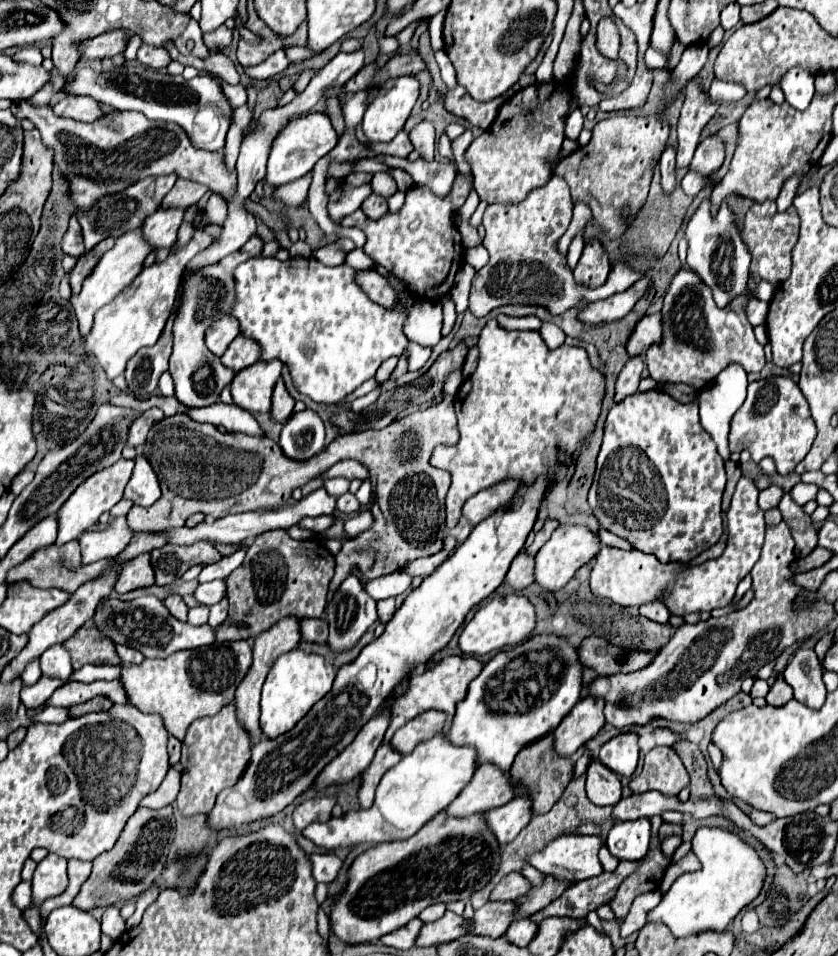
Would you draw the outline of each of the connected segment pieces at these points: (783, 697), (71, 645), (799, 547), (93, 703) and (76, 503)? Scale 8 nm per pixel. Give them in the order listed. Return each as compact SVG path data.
M781 676L777 678L777 682L771 686L769 694L765 696L767 704L771 704L771 706L783 706L783 704L787 704L791 698L793 698L793 690L791 690L791 686L789 686Z
M81 626L69 640L63 642L63 646L71 654L73 670L83 668L85 664L121 664L115 644L93 626Z
M783 494L779 506L783 520L789 524L795 538L795 560L803 560L817 546L817 526L809 520L799 504L791 500L789 494Z
M95 696L83 704L77 704L71 708L71 718L89 714L89 712L101 712L101 710L109 710L113 706L113 702L107 696Z
M121 458L119 462L115 462L113 466L99 470L97 474L93 474L93 478L87 478L75 492L73 496L67 498L65 506L61 506L61 510L57 510L57 524L59 524L59 536L55 546L63 546L69 540L77 540L77 536L85 530L89 530L103 512L111 510L121 498L123 498L123 490L131 478L133 472L133 460L125 460Z

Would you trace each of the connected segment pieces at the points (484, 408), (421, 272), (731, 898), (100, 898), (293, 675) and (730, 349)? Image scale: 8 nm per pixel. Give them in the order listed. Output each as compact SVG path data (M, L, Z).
M493 318L479 334L479 364L467 382L461 384L455 396L457 420L461 438L455 446L439 445L430 458L431 465L451 472L451 488L445 498L447 528L453 528L461 516L461 506L467 498L483 488L515 478L519 484L535 484L539 476L549 478L549 486L555 486L567 478L571 464L561 462L559 454L575 458L591 440L595 424L605 398L605 376L589 360L589 354L581 346L547 348L537 330L505 330Z
M461 174L457 176L455 186L447 198L435 196L427 186L414 185L407 190L405 204L399 212L388 212L379 220L371 220L359 208L345 216L341 224L361 228L367 236L363 252L379 262L387 272L393 272L397 278L401 278L413 294L437 300L451 290L457 268L463 262L463 244L461 234L453 224L453 210L463 206L469 190L471 180Z
M699 828L691 840L693 854L703 864L701 870L681 874L663 894L661 902L647 914L647 922L669 926L675 938L695 936L697 932L723 932L737 912L747 906L761 890L765 866L757 852L737 834L721 828Z
M165 806L161 810L139 808L125 824L117 846L113 846L109 854L101 854L93 860L93 872L75 896L73 906L77 906L79 910L91 910L95 906L113 906L145 892L161 876L173 838L175 818L171 806Z
M295 648L279 656L261 692L261 730L269 738L277 738L279 734L291 730L311 710L311 706L331 690L335 674L337 674L335 666L325 656L315 652Z
M681 268L671 286L667 288L663 302L663 336L659 344L647 350L649 376L655 382L687 382L697 388L707 386L729 362L739 362L747 372L759 372L765 366L763 346L753 334L753 326L745 318L745 298L755 298L753 290L733 298L733 306L721 310L711 296L709 286L693 274L693 270Z

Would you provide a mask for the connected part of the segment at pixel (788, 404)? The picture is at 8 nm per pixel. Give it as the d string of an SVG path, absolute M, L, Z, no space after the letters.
M769 376L749 384L747 400L735 412L729 432L731 452L749 450L751 458L759 462L765 456L773 456L779 464L779 474L789 474L809 452L817 434L815 422L809 414L809 404L801 394L801 388L791 376Z

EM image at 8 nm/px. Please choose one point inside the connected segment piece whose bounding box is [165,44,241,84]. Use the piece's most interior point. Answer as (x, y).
(218, 64)

